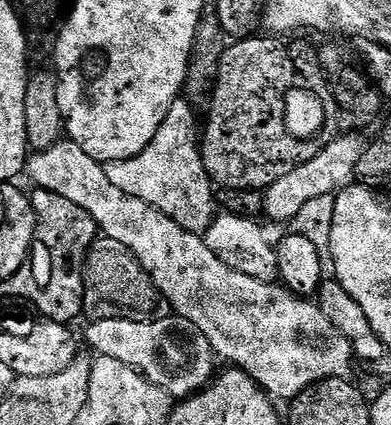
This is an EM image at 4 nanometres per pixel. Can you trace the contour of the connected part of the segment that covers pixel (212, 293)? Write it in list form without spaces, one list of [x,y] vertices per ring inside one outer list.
[[[60,141],[54,143],[49,149],[34,152],[27,160],[25,171],[28,176],[31,174],[31,179],[35,182],[34,186],[38,188],[38,190],[52,191],[61,197],[65,197],[65,201],[73,201],[73,205],[85,209],[85,213],[89,213],[93,217],[96,228],[98,228],[106,238],[125,245],[125,249],[129,249],[132,255],[134,255],[135,260],[143,266],[144,273],[154,281],[155,288],[163,294],[164,299],[166,299],[169,304],[170,310],[174,312],[176,316],[183,318],[184,321],[192,322],[193,325],[205,335],[215,355],[218,356],[222,362],[224,359],[227,365],[245,372],[254,383],[259,384],[259,386],[267,392],[272,400],[280,401],[279,399],[284,399],[284,401],[290,401],[294,399],[296,395],[300,395],[307,387],[312,387],[314,383],[320,383],[326,379],[345,379],[352,374],[350,372],[351,359],[353,360],[351,342],[335,328],[333,321],[329,321],[329,317],[325,317],[323,310],[312,302],[310,298],[292,294],[291,291],[283,285],[274,287],[276,285],[274,282],[265,279],[245,277],[245,273],[237,273],[237,269],[229,269],[229,265],[225,265],[225,261],[221,261],[217,257],[217,253],[213,253],[213,249],[209,249],[209,245],[203,235],[195,235],[191,231],[187,231],[181,225],[177,225],[177,221],[173,221],[168,215],[157,210],[156,207],[151,207],[148,203],[141,201],[137,197],[129,197],[129,193],[121,193],[121,189],[117,189],[117,185],[109,185],[109,177],[105,177],[103,164],[100,163],[99,160],[89,157],[89,153],[82,151],[76,143]]]

